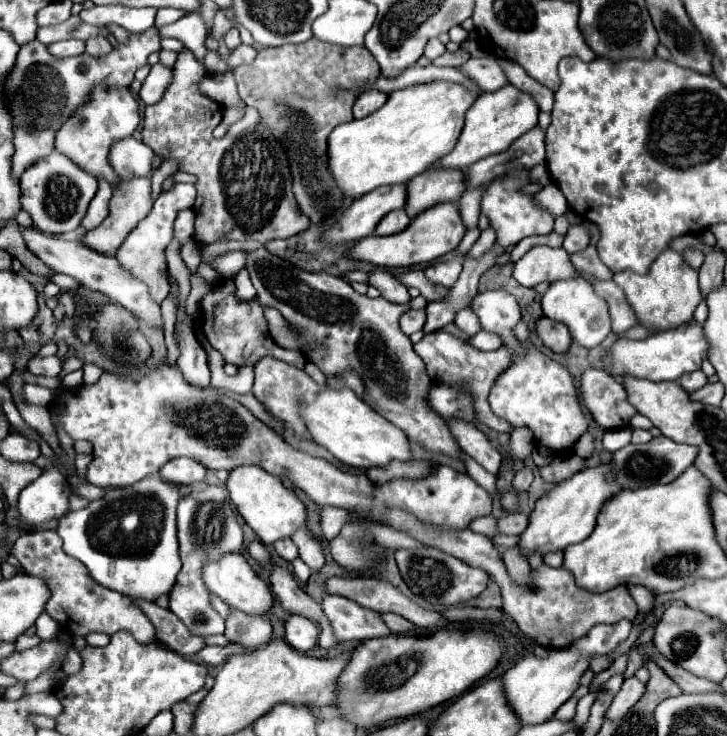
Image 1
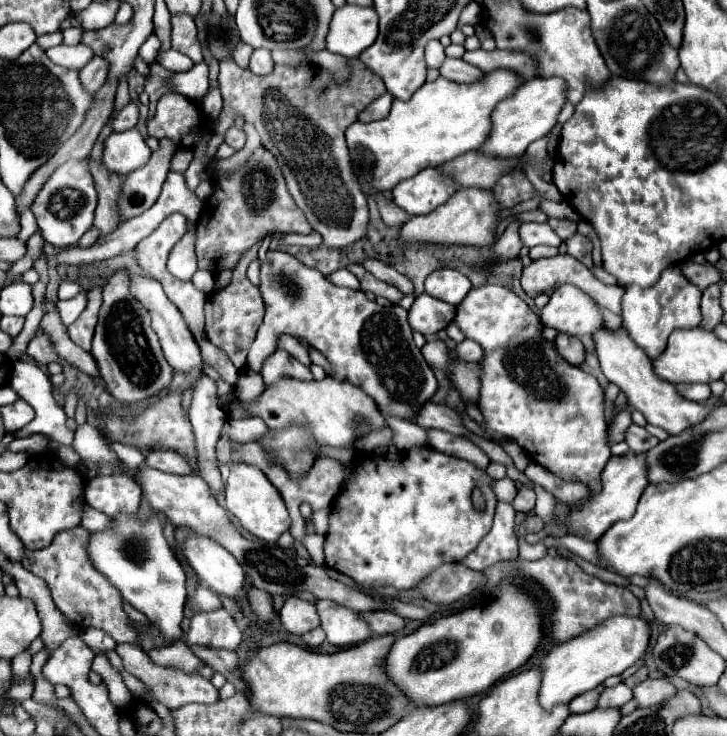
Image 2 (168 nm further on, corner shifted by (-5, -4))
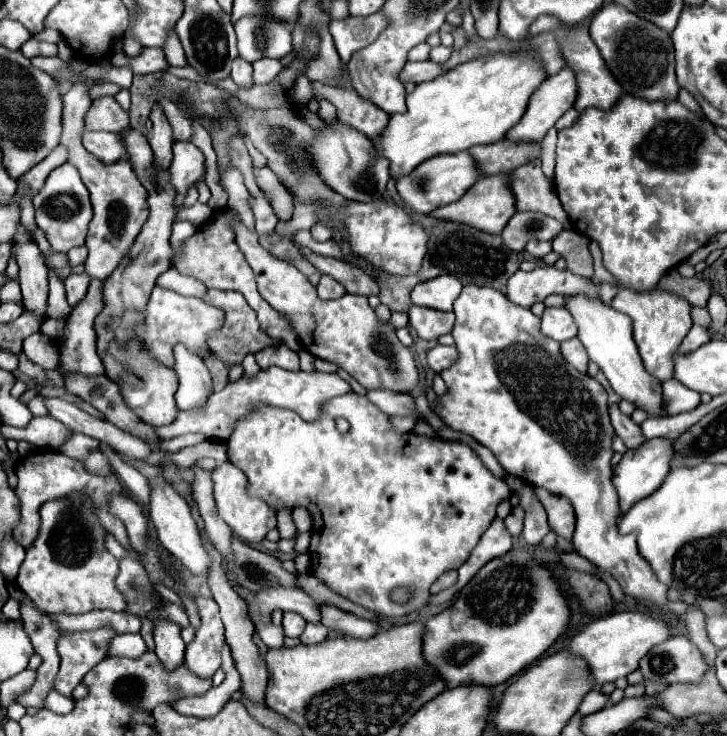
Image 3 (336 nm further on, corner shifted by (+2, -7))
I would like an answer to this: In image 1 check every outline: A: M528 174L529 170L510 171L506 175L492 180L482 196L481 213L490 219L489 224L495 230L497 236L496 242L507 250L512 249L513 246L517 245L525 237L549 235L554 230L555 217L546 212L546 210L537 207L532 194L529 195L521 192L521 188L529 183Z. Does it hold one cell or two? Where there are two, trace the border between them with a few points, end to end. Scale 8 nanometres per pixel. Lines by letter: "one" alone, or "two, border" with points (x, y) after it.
A: one

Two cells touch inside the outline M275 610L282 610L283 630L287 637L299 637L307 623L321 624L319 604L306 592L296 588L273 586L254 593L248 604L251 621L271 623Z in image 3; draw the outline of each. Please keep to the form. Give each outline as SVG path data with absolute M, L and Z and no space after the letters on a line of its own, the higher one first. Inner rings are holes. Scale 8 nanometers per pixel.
M276 585L265 588L254 593L248 604L249 618L255 624L271 623L275 610L282 610L282 613L294 612L303 615L307 623L321 624L319 604L299 587Z
M294 612L283 613L283 630L287 637L299 637L303 634L307 622L303 615Z

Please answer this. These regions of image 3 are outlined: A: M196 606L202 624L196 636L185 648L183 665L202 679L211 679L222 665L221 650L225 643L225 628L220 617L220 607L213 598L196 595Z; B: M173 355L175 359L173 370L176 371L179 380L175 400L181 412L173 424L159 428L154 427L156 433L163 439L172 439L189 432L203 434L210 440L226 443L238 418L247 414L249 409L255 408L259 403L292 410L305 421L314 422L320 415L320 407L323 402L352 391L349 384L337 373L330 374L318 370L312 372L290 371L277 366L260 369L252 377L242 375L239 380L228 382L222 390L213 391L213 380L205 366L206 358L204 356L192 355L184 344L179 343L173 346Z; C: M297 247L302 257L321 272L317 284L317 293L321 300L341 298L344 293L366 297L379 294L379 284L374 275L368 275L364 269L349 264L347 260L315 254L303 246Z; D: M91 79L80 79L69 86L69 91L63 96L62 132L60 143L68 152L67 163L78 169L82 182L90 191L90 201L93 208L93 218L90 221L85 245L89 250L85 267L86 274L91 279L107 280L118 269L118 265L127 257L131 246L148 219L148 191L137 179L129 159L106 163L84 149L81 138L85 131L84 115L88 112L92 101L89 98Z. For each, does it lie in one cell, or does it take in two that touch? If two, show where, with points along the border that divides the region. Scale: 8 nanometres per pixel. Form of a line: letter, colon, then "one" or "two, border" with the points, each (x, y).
A: one
B: two, border (213, 391), (206, 402), (197, 410), (181, 411)
C: two, border (321, 274), (331, 275), (346, 292)
D: one

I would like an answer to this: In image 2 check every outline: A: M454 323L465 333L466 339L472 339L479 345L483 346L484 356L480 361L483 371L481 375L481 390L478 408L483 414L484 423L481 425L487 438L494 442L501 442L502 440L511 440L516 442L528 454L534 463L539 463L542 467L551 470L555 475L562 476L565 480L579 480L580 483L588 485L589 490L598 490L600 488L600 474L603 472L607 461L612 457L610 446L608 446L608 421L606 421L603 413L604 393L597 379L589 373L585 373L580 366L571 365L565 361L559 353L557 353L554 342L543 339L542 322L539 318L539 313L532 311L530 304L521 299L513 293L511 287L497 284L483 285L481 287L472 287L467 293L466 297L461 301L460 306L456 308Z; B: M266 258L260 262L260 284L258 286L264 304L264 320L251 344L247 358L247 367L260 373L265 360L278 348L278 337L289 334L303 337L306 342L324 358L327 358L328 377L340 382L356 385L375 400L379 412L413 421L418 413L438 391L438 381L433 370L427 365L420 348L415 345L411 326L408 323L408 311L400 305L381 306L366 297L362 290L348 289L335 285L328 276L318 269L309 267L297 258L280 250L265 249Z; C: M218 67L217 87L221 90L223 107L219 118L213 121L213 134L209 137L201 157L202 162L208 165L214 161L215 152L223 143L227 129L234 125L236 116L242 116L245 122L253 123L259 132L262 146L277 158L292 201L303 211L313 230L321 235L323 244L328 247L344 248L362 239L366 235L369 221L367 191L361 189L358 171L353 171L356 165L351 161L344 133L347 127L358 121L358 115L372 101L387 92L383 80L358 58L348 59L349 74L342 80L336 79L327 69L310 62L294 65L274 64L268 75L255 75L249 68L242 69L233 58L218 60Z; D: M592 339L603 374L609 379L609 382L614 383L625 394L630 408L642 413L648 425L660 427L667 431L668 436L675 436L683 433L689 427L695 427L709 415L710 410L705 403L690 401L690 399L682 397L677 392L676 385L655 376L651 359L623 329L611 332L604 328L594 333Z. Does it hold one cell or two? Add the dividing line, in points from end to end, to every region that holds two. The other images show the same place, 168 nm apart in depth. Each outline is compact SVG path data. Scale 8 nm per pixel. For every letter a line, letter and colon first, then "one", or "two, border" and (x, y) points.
A: one
B: one
C: one
D: one

